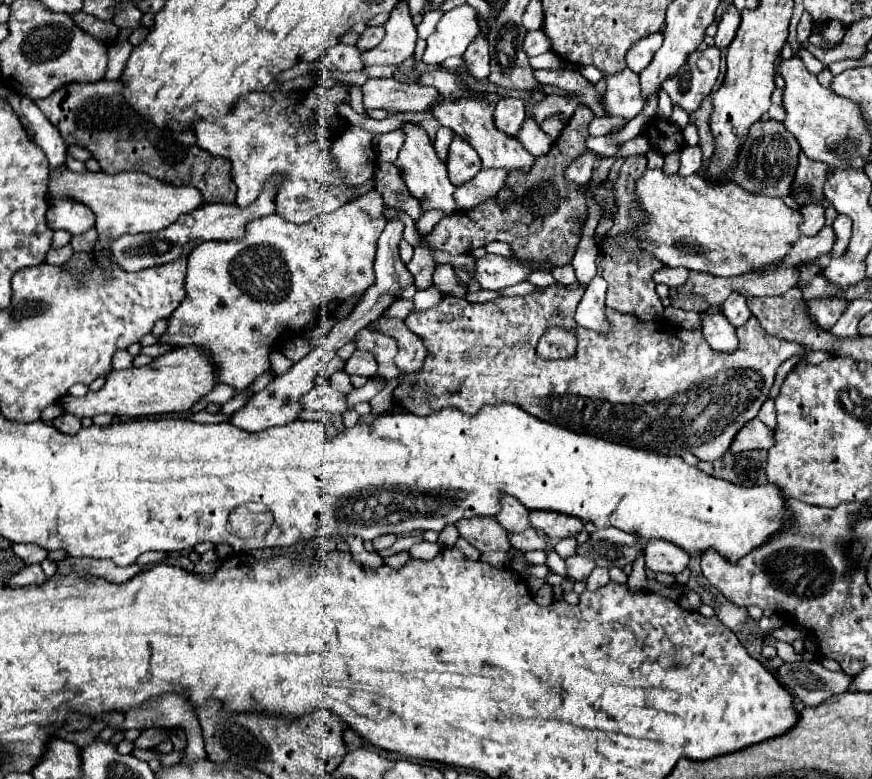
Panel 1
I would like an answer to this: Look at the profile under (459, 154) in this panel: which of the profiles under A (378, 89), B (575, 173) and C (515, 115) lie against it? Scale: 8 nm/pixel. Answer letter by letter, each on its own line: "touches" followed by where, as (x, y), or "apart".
A: apart
B: apart
C: apart

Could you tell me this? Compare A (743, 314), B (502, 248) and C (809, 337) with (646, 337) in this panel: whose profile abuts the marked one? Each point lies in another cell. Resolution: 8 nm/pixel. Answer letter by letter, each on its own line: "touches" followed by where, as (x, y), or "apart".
A: touches (744, 323)
B: apart
C: touches (779, 337)

